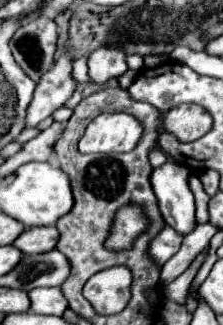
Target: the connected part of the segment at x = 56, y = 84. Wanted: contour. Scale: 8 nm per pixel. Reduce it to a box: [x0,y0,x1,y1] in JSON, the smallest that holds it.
[27,53,77,127]

